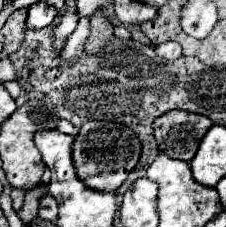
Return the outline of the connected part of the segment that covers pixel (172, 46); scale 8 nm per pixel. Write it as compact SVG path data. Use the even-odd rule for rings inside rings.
M166 41L166 43L162 43L162 45L156 45L154 49L156 49L156 53L158 53L160 57L164 57L164 59L176 59L176 57L182 55L182 47L180 47L178 43L174 43L174 41Z

